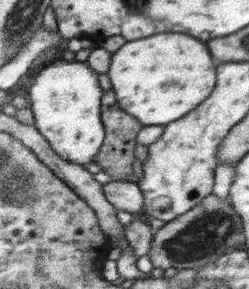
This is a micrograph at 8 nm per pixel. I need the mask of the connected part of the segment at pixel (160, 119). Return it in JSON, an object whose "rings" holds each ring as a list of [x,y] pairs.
{"rings":[[[161,33],[129,41],[115,55],[108,71],[114,93],[127,113],[145,125],[169,125],[199,107],[215,91],[217,67],[205,43],[191,35]]]}

